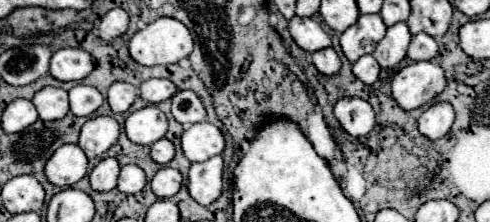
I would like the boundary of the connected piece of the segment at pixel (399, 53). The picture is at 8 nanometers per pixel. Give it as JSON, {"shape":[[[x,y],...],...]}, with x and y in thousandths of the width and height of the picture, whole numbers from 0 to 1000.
{"shape":[[[812,104],[812,113],[792,122],[792,149],[771,194],[771,212],[759,248],[767,257],[776,302],[804,311],[829,257],[833,194],[837,194],[837,140],[833,140],[829,104]]]}

